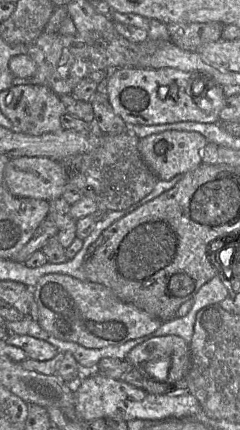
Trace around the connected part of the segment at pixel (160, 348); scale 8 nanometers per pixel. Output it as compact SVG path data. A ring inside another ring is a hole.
M176 335L151 338L135 346L128 354L130 364L146 374L149 361L160 357L169 357L170 370L166 382L185 380L191 367L190 344Z

